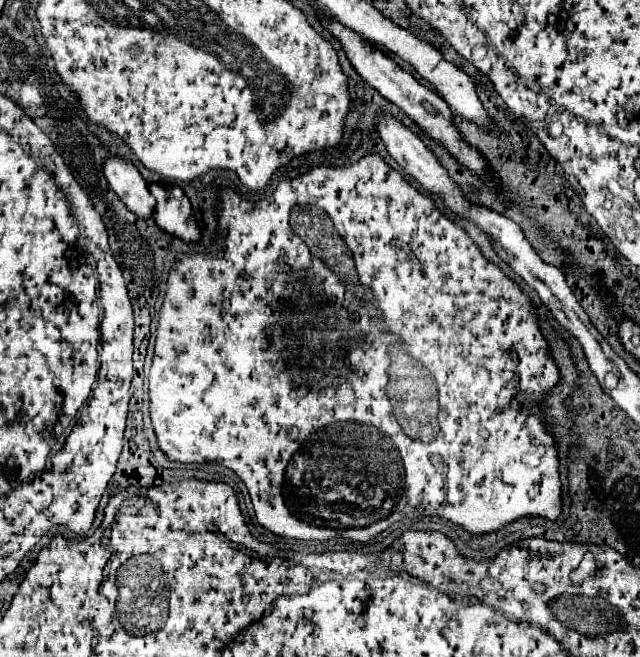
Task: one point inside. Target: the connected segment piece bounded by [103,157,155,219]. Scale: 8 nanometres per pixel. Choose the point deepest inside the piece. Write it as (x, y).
(124, 179)

